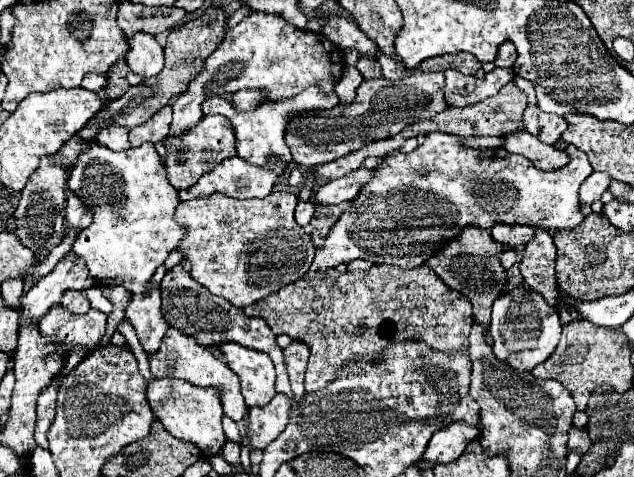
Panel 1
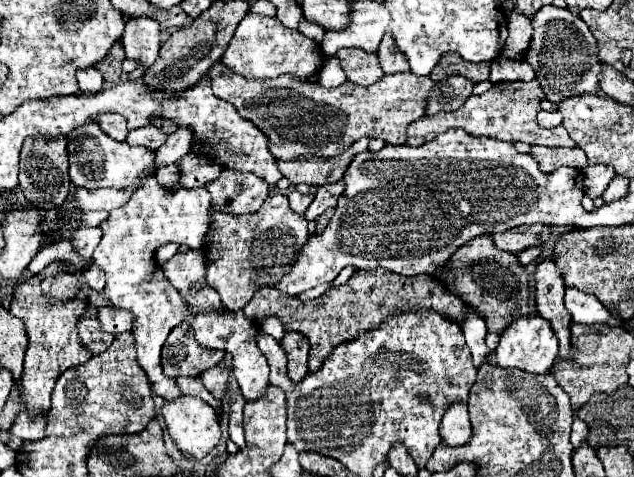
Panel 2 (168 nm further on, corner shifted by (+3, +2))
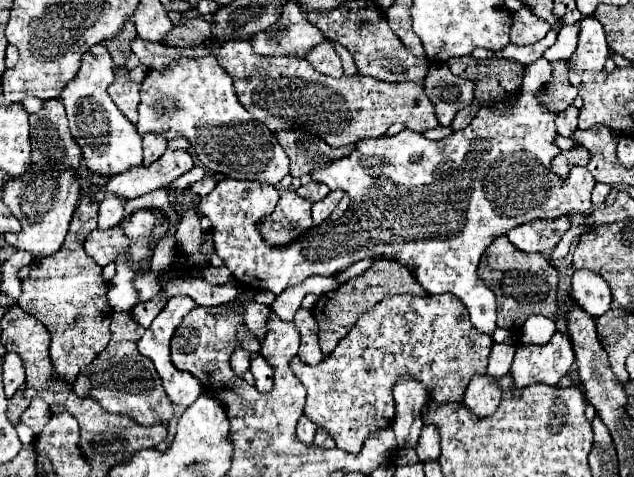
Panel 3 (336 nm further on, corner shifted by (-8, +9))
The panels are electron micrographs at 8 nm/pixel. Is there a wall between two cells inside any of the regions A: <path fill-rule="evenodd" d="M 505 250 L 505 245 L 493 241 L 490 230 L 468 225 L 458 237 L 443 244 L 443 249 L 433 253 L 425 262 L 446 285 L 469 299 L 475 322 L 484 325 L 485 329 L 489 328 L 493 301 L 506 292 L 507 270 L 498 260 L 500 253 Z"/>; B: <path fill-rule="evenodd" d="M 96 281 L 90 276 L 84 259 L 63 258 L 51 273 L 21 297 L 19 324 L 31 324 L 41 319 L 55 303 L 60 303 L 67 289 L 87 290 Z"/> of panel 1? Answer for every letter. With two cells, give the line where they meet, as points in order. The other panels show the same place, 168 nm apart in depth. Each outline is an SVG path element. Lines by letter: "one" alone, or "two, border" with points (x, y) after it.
A: one
B: one

